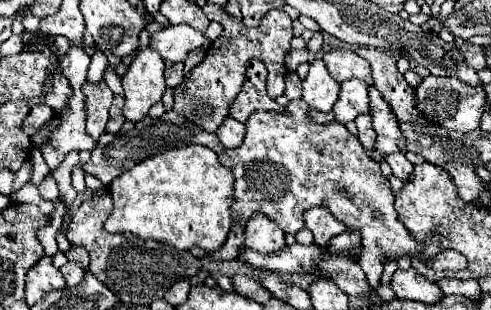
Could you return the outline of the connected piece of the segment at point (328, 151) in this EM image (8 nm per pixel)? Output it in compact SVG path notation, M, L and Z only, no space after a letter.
M302 99L288 103L288 115L272 111L256 111L246 121L246 139L238 149L224 149L220 153L220 163L234 173L234 203L232 203L232 223L246 227L254 213L270 217L284 233L298 233L304 227L302 213L310 207L328 207L338 221L344 221L346 229L358 231L362 237L362 253L358 265L366 273L366 279L372 287L378 287L384 261L394 255L422 257L422 245L406 233L406 227L398 221L394 209L394 193L390 181L380 173L380 165L372 161L360 141L340 123L310 123L306 117L308 105Z

